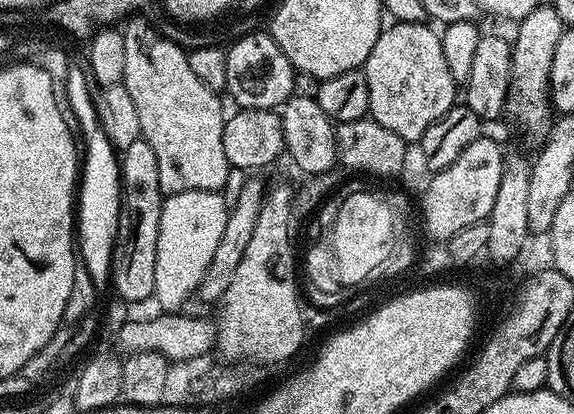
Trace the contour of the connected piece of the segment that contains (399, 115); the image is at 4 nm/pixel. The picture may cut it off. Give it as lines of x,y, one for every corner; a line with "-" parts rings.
392,22
381,31
370,58
362,69
366,86
370,86
371,119
386,130
394,130
398,138
412,146
424,137
426,130
446,114
458,100
458,82
446,66
442,54
441,33
427,28
427,23
401,24

